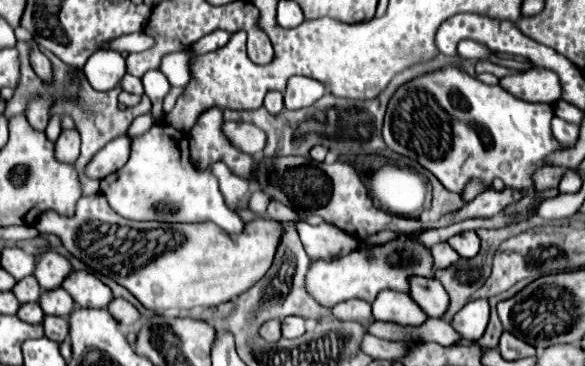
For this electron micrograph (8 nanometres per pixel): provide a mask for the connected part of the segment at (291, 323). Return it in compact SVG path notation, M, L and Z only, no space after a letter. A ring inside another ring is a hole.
M284 317L282 319L282 337L296 339L304 331L306 331L306 327L304 327L304 319L302 317Z

